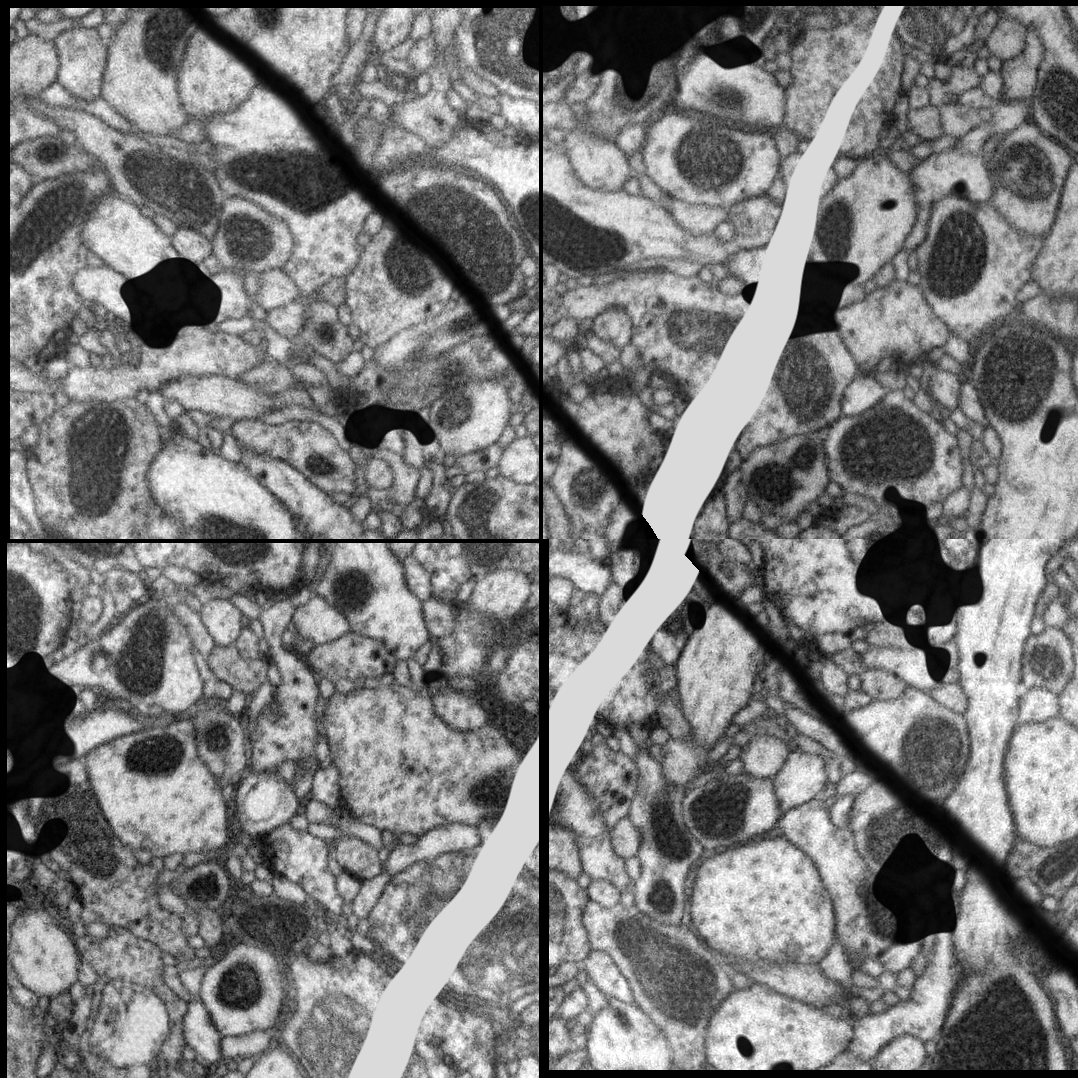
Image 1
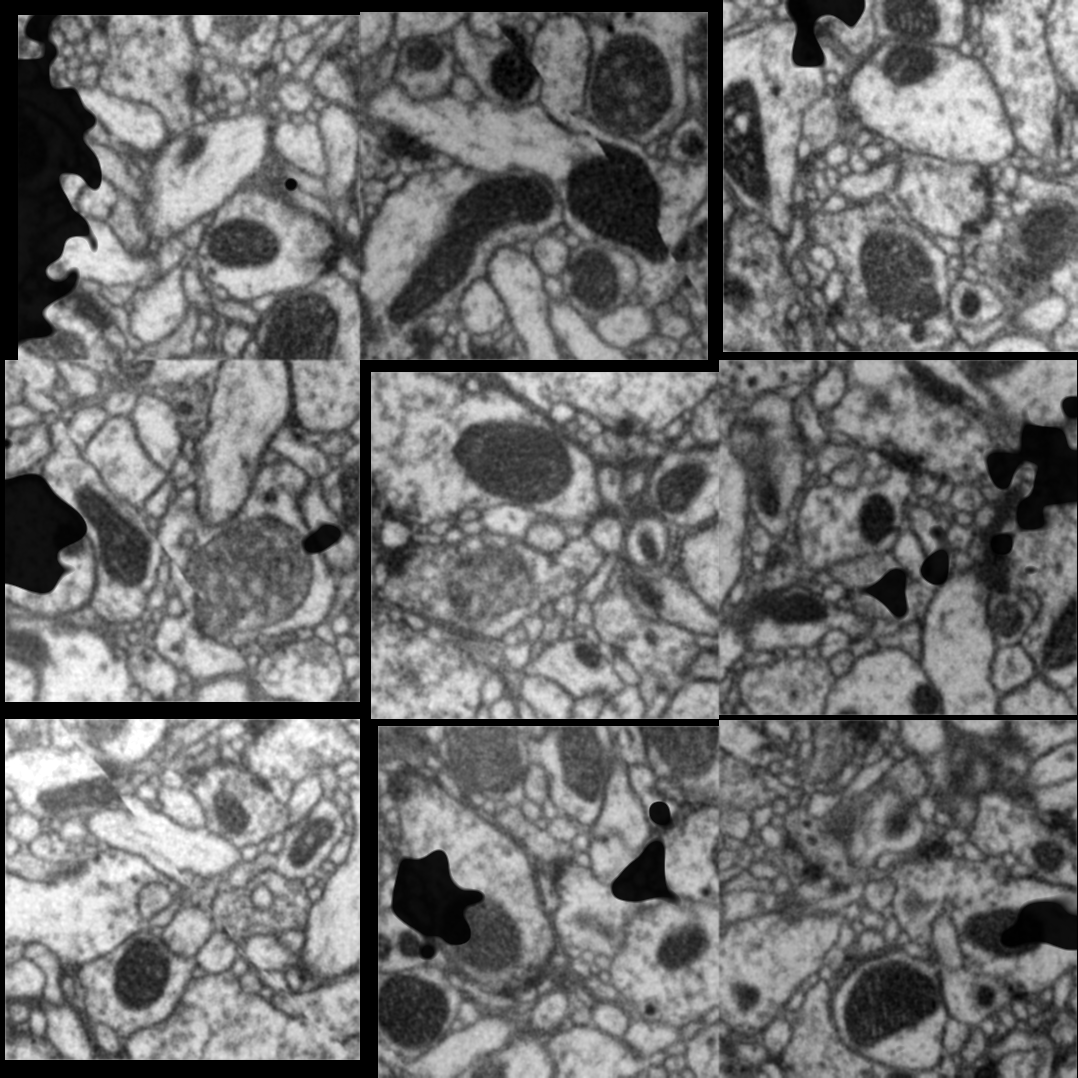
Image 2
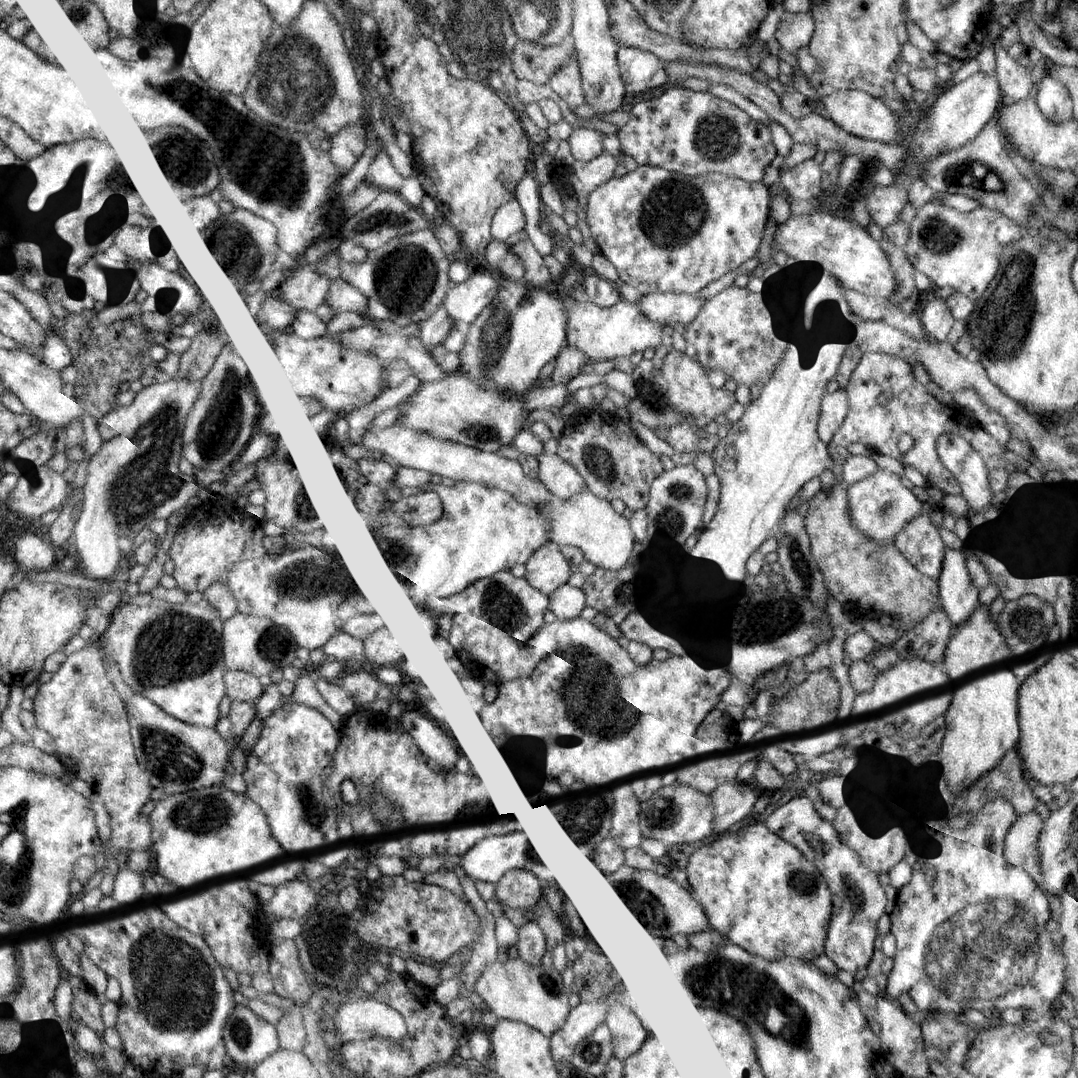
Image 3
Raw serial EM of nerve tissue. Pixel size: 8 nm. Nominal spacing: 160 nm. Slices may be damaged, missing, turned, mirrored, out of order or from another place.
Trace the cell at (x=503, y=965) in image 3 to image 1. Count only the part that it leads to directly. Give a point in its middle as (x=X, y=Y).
(x=621, y=1039)

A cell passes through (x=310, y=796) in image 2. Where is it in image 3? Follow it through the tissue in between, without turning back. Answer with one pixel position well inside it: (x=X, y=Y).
(x=682, y=438)

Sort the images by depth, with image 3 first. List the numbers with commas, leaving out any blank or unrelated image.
3, 2, 1

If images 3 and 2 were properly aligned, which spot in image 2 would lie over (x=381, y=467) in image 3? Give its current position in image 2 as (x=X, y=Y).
(x=29, y=825)

